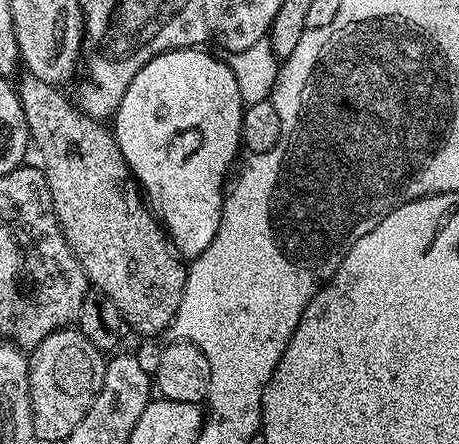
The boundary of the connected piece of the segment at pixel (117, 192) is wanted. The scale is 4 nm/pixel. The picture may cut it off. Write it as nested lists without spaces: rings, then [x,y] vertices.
[[[29,74],[19,75],[16,91],[24,110],[24,118],[28,122],[33,147],[38,147],[38,152],[42,155],[40,164],[46,174],[46,185],[52,194],[58,223],[61,224],[62,232],[77,256],[87,281],[97,291],[108,294],[112,302],[116,302],[116,310],[120,310],[123,321],[129,327],[131,324],[136,331],[143,332],[146,336],[153,332],[165,333],[180,306],[188,268],[164,235],[159,221],[152,215],[138,187],[138,181],[130,175],[129,168],[122,160],[118,143],[114,140],[113,131],[103,121],[94,120],[79,110],[71,101],[70,105],[58,93],[61,91],[55,85],[40,78]]]

